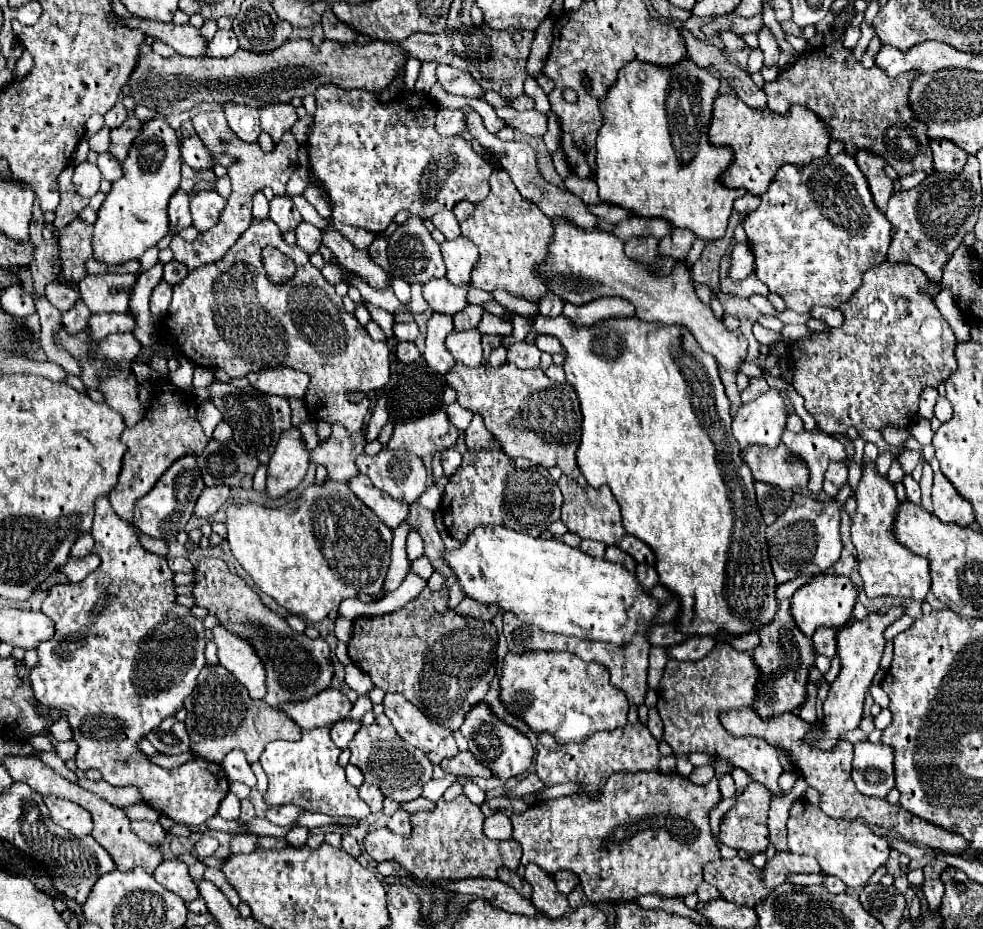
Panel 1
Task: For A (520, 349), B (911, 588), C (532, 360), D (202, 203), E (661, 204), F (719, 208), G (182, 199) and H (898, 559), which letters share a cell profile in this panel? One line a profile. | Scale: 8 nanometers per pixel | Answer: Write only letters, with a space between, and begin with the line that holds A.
A C
B H
D
E F
G

